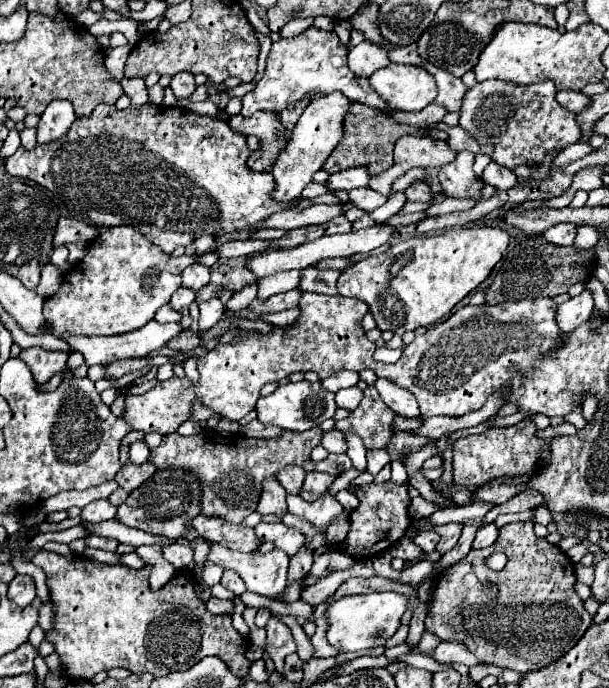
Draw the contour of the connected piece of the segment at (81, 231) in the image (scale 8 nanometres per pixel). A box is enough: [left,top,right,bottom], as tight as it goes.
[53,217,97,247]

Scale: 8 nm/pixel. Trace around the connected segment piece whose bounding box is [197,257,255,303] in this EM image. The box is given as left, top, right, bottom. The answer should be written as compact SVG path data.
M235 257L235 259L219 259L213 267L211 267L211 283L207 287L203 287L201 291L197 291L197 303L199 301L209 301L213 297L217 297L213 293L213 289L225 285L233 291L239 291L241 287L255 283L255 277L249 269L245 269L245 261L249 257Z

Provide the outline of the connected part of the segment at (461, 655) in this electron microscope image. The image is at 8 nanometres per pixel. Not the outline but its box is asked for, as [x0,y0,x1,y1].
[433,641,479,667]

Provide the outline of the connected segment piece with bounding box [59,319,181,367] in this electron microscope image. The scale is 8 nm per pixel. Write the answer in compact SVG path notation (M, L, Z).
M155 319L151 323L147 323L145 327L137 329L137 331L129 331L129 335L111 335L111 337L101 337L101 335L93 335L93 337L87 337L87 335L59 335L59 339L63 339L65 343L69 343L69 349L71 351L79 351L83 357L85 357L85 363L87 365L111 365L119 359L125 359L125 357L143 357L159 347L165 347L169 339L177 337L181 333L181 327L179 323L157 323Z

